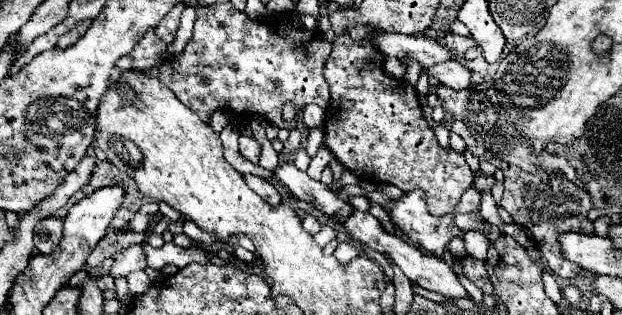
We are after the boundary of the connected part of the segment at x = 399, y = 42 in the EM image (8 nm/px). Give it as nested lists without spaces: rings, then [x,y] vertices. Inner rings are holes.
[[[376,31],[370,35],[370,39],[376,43],[378,51],[386,57],[404,57],[404,59],[414,59],[422,65],[422,73],[420,79],[416,83],[416,91],[420,95],[428,95],[430,93],[430,83],[428,83],[428,69],[436,63],[444,63],[454,59],[454,55],[442,47],[438,41],[428,39],[428,37],[408,37],[408,35],[400,35],[400,33],[384,33],[384,31]]]

